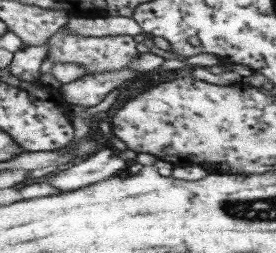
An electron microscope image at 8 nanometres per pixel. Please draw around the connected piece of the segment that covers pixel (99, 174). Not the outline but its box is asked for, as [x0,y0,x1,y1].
[49,148,127,190]

